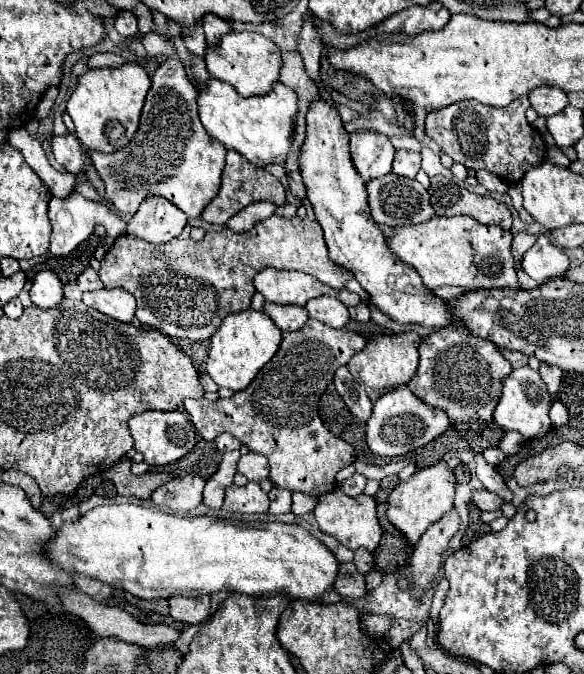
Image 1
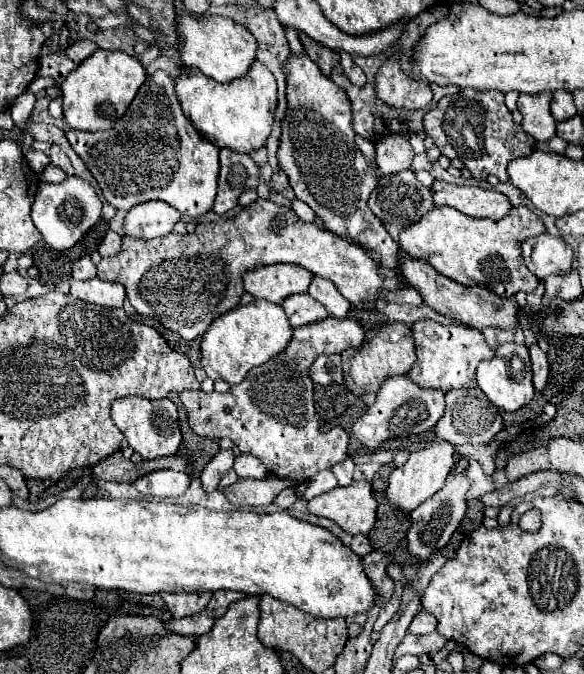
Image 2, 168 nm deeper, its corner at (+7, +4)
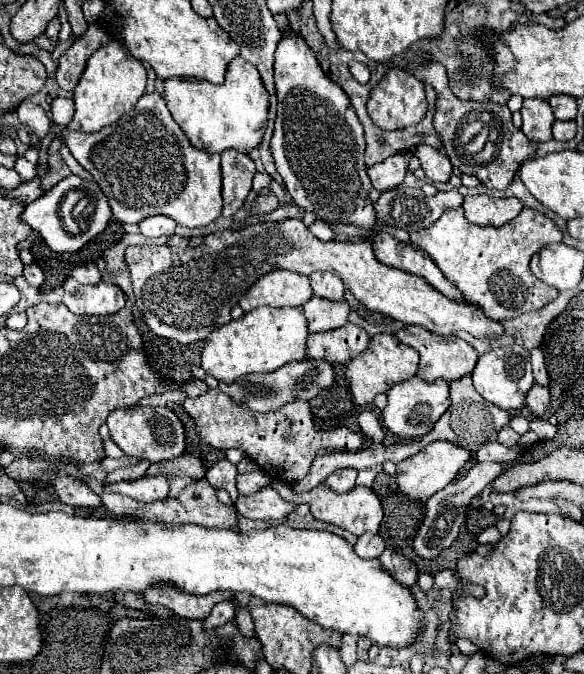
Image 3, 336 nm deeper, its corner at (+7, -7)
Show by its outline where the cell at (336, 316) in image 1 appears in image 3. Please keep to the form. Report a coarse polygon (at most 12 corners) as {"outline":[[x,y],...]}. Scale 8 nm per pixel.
{"outline":[[331,271],[309,275],[313,293],[343,301],[345,287]]}

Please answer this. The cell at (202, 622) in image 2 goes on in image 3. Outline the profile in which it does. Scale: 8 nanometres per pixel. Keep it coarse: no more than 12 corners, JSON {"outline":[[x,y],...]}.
{"outline":[[231,601],[217,603],[203,621],[205,629],[215,629],[235,617]]}

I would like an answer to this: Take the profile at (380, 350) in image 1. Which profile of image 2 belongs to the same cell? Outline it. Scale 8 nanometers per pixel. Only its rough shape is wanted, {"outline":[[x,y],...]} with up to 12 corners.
{"outline":[[407,324],[369,330],[341,354],[347,388],[377,392],[415,362]]}

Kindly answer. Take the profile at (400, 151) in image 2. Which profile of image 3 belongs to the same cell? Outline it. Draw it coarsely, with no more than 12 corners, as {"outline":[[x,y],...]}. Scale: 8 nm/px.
{"outline":[[411,153],[397,155],[369,167],[379,193],[399,187]]}

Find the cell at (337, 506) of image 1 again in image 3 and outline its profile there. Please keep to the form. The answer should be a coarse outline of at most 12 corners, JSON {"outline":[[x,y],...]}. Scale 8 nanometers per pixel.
{"outline":[[273,481],[286,501],[309,505],[315,519],[355,535],[377,533],[379,497],[363,485],[337,493],[323,483],[295,494]]}

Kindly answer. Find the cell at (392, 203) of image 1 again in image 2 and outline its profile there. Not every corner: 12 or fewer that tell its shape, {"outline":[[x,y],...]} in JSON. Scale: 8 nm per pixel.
{"outline":[[413,170],[383,176],[367,204],[381,222],[413,224],[433,208]]}

